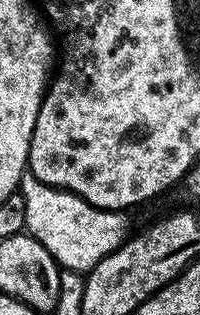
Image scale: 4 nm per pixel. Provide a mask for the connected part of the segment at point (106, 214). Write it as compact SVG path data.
M26 175L19 187L28 235L39 241L60 267L85 274L126 239L125 220L120 211L93 207L80 196L49 187Z

